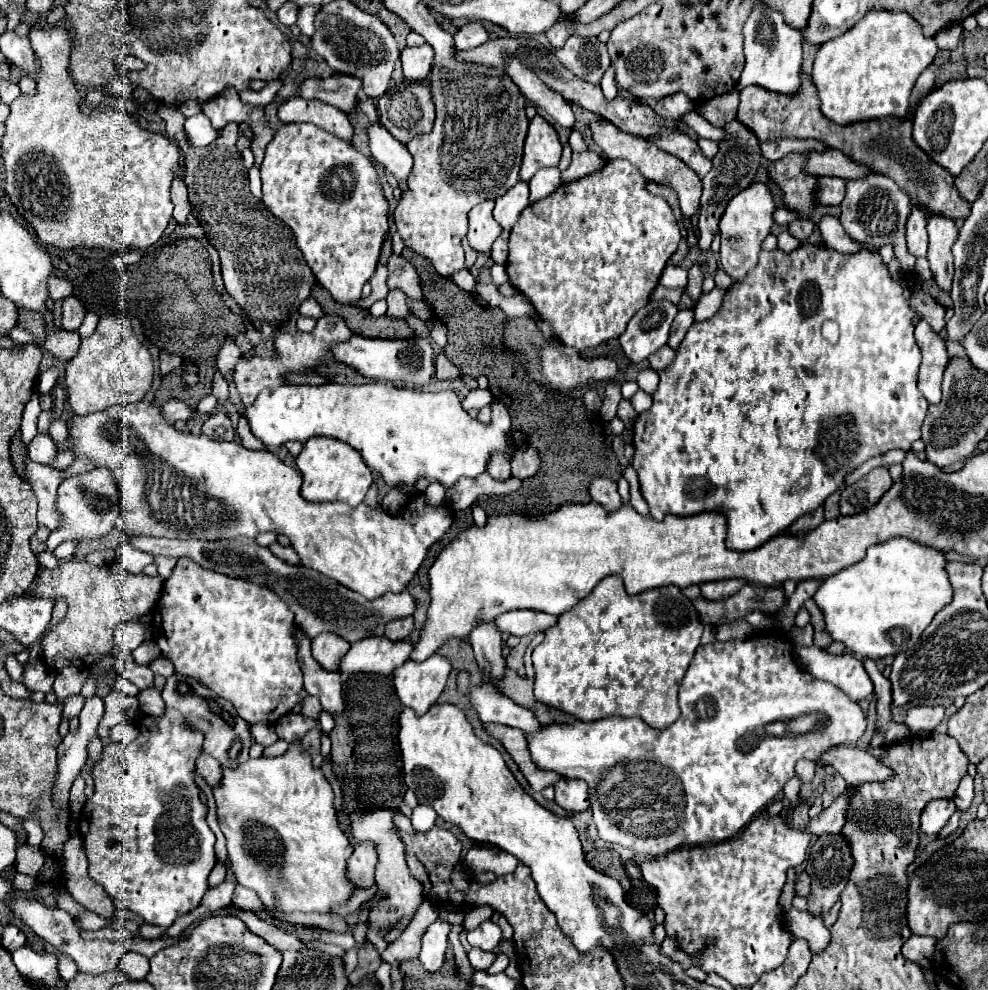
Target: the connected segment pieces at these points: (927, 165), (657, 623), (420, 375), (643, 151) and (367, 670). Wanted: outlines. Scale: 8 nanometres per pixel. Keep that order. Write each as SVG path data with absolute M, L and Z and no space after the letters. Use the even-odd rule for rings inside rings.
M802 76L802 92L794 96L782 96L768 92L758 86L748 86L740 90L740 112L738 120L750 128L758 140L778 140L778 138L816 138L840 152L844 152L854 162L868 166L872 172L892 178L912 200L928 206L936 214L944 214L952 220L966 220L970 204L954 188L954 178L938 166L924 150L920 150L912 140L912 122L898 118L880 118L856 122L850 126L838 126L828 120L820 110L820 100L816 86L810 78ZM948 186L952 188L948 192ZM950 194L950 196L948 196Z
M606 576L596 584L588 598L574 604L572 610L560 614L558 622L544 634L546 636L542 644L538 644L532 652L536 668L534 696L538 702L548 704L582 722L620 714L628 718L638 716L648 726L662 730L678 720L678 688L694 658L696 648L700 646L702 636L698 614L692 602L680 592L680 588L664 586L630 596L624 590L620 576Z
M352 334L346 342L332 344L330 352L336 362L356 370L358 374L372 380L392 382L396 386L424 388L430 384L434 376L432 346L420 336L414 336L412 340L382 340L382 338L364 338L360 334Z
M604 118L592 120L592 122L590 122L590 130L592 130L594 142L602 148L602 152L604 152L606 158L610 158L610 160L614 160L614 158L626 158L626 160L630 160L630 162L642 172L642 176L644 176L646 180L672 186L672 188L678 192L678 200L680 200L680 208L682 208L682 214L684 214L684 216L692 216L692 214L698 212L700 194L702 194L702 182L700 182L698 174L696 174L692 168L688 168L680 158L664 152L662 148L658 148L658 146L652 144L650 140L624 134L622 130L618 130L612 122L608 122L608 120L604 120Z
M370 636L350 646L340 662L344 676L354 674L390 674L394 668L404 664L412 652L410 642L392 642L384 636Z

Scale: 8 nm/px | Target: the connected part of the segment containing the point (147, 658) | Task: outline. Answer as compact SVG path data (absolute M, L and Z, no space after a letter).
M146 640L144 644L140 644L134 652L132 652L132 656L134 656L134 660L138 662L138 664L150 664L154 658L158 658L160 656L160 648L152 642L152 640Z

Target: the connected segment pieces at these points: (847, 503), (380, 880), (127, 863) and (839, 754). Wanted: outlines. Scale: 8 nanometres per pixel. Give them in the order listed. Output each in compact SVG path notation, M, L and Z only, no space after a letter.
M880 466L870 470L864 478L842 490L840 514L850 516L850 514L858 514L860 510L872 508L876 500L880 500L890 486L892 486L892 478L888 474L888 468Z
M376 810L364 816L352 816L354 818L354 836L356 840L374 840L376 848L378 848L378 866L376 866L376 884L378 884L378 892L382 894L382 900L374 902L372 910L370 910L370 920L368 920L368 932L366 938L378 946L380 950L384 950L388 944L384 940L384 934L388 932L388 928L392 928L402 916L412 916L416 914L420 902L422 902L422 884L410 874L406 860L404 860L404 844L400 840L400 836L396 834L396 830L392 830L394 826L394 810Z
M166 708L164 714L156 716L156 718L154 716L142 716L138 720L138 736L132 742L124 742L124 744L122 742L114 742L114 744L104 746L102 760L92 768L94 794L86 800L84 810L82 810L80 832L82 832L86 856L88 856L88 862L90 862L90 868L88 868L90 878L94 882L98 882L106 890L106 894L114 900L114 904L118 908L128 908L128 910L140 914L146 922L162 926L162 928L170 928L174 924L174 920L178 920L182 914L194 910L200 904L204 892L208 890L208 874L210 874L210 870L216 864L216 854L214 854L216 836L206 824L208 806L200 800L200 786L196 784L196 776L194 776L194 772L196 772L196 756L200 756L200 752L202 752L202 742L204 742L204 734L200 730L188 726L186 718L180 712L172 710L172 708Z
M854 746L828 748L828 752L824 752L824 756L816 762L836 768L850 786L856 786L860 782L882 782L894 774L870 752Z

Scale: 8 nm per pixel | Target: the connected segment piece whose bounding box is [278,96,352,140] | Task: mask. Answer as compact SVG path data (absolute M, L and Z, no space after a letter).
M300 96L284 100L278 104L278 118L282 124L310 122L342 140L352 140L352 126L348 116L320 100L304 100Z

